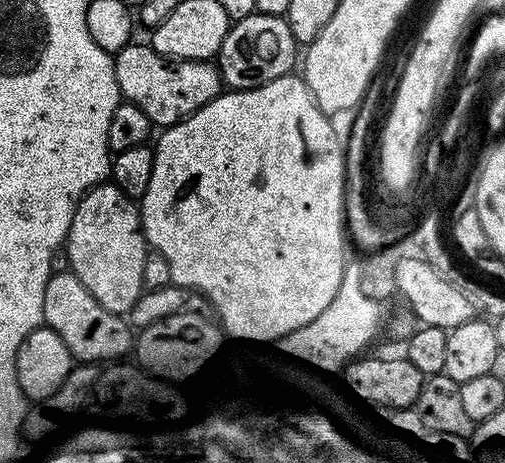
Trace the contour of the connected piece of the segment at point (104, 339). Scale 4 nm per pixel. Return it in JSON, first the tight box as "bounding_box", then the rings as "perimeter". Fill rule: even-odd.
{"bounding_box":[43,271,135,362],"perimeter":[[[54,271],[45,287],[45,293],[43,294],[44,327],[55,330],[55,334],[59,334],[59,338],[63,338],[63,342],[67,342],[67,350],[71,350],[71,354],[78,361],[98,362],[97,360],[109,360],[105,362],[113,362],[124,357],[121,355],[128,348],[132,349],[135,344],[135,332],[127,323],[126,317],[120,312],[107,310],[107,306],[100,304],[91,294],[91,290],[87,290],[87,286],[83,286],[83,282],[79,282],[79,278],[73,275],[72,271],[64,271]]]}

